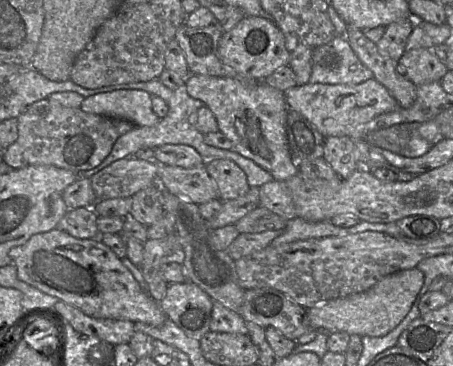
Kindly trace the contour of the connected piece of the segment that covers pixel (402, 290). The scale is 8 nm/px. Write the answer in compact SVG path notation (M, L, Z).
M417 268L389 274L370 289L332 299L307 309L313 329L344 332L349 335L381 337L392 331L408 314L424 283L424 274Z

